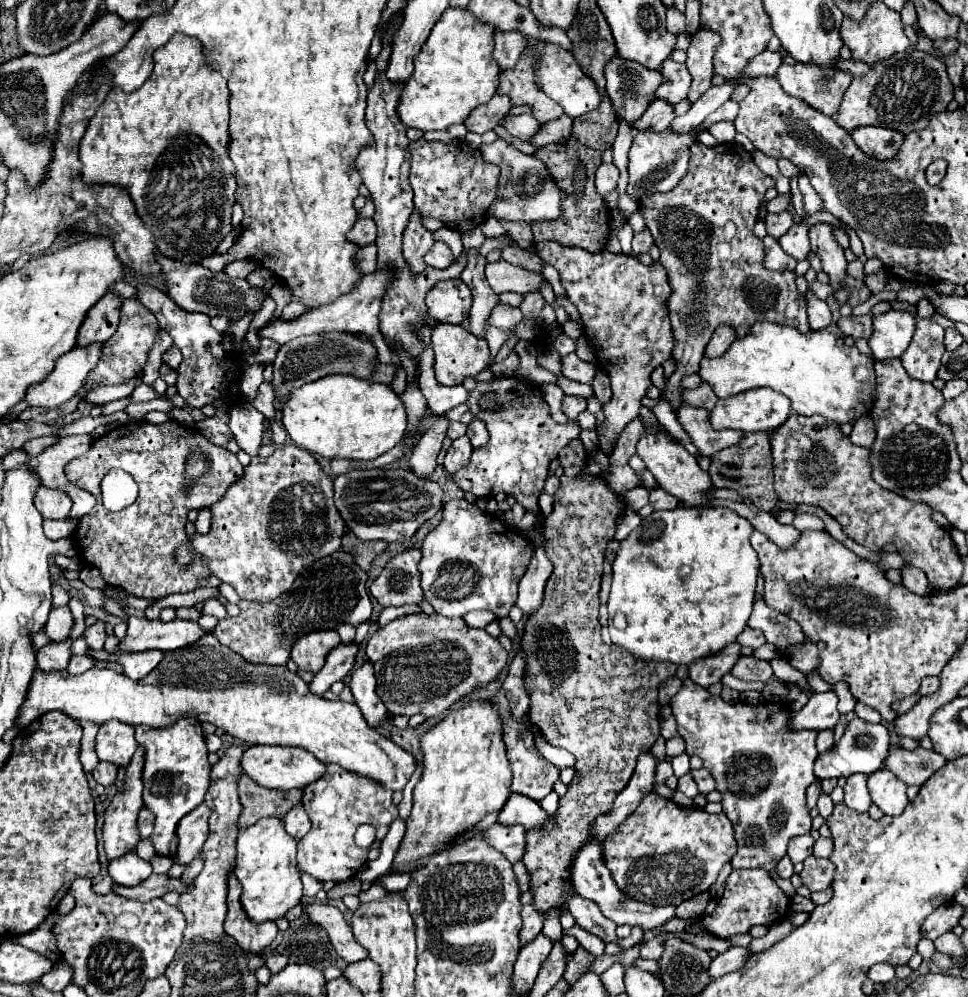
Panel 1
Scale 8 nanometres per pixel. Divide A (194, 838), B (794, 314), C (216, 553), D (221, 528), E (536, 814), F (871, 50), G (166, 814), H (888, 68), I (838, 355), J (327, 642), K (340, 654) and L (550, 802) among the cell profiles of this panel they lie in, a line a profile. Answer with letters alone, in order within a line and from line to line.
A
B
C D
E
F
G
H
I
J
K
L

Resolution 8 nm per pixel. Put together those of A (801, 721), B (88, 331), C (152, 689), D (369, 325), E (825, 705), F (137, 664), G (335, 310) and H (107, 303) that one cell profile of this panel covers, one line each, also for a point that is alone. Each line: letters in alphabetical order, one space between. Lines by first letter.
A E
B H
C
D G
F

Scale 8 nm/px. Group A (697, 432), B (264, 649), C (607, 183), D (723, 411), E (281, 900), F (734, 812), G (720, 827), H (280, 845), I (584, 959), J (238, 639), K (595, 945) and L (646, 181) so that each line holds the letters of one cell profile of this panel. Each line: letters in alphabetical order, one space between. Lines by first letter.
A
B J
C
D
E H
F
G
I
K
L

